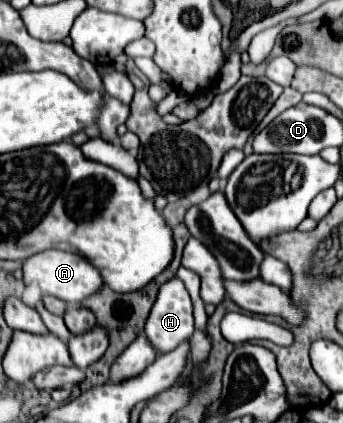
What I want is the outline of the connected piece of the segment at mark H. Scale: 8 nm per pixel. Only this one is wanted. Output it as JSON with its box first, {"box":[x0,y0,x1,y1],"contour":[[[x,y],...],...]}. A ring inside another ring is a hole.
{"box":[146,277,194,353],"contour":[[[178,277],[160,287],[146,323],[146,337],[158,349],[158,353],[176,349],[192,335],[192,309],[194,307],[188,289]]]}

